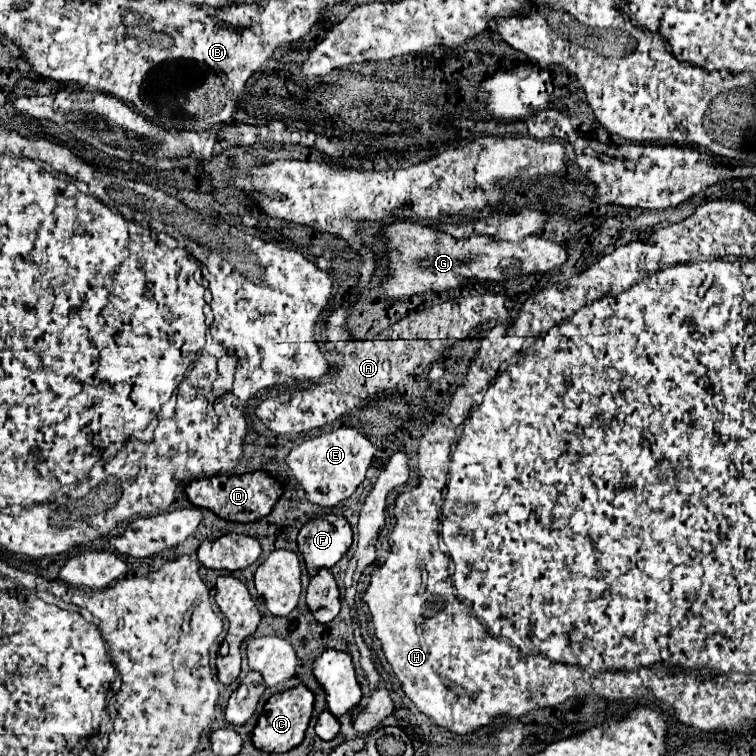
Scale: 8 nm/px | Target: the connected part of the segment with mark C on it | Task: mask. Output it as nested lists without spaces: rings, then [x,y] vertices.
[[[304,684],[270,696],[268,702],[264,704],[262,714],[258,716],[258,722],[252,730],[252,734],[250,734],[252,744],[258,750],[268,752],[268,754],[282,754],[282,752],[288,752],[288,750],[296,748],[302,742],[304,732],[308,728],[310,714],[312,714],[312,704],[314,704],[314,696]]]

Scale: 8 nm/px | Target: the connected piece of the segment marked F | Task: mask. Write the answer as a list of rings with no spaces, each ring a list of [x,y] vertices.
[[[326,514],[326,516],[318,516],[318,518],[308,520],[298,534],[298,550],[304,556],[310,576],[316,576],[316,572],[320,568],[332,568],[346,554],[350,544],[352,544],[350,524],[344,516],[336,516],[336,514]]]

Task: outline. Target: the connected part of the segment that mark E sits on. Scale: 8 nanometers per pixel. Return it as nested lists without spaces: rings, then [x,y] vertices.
[[[338,428],[294,446],[286,456],[286,464],[292,470],[298,484],[304,488],[308,500],[312,504],[330,508],[354,494],[354,490],[362,484],[374,454],[376,446],[370,444],[370,440],[364,438],[364,434],[360,434],[354,428]]]

